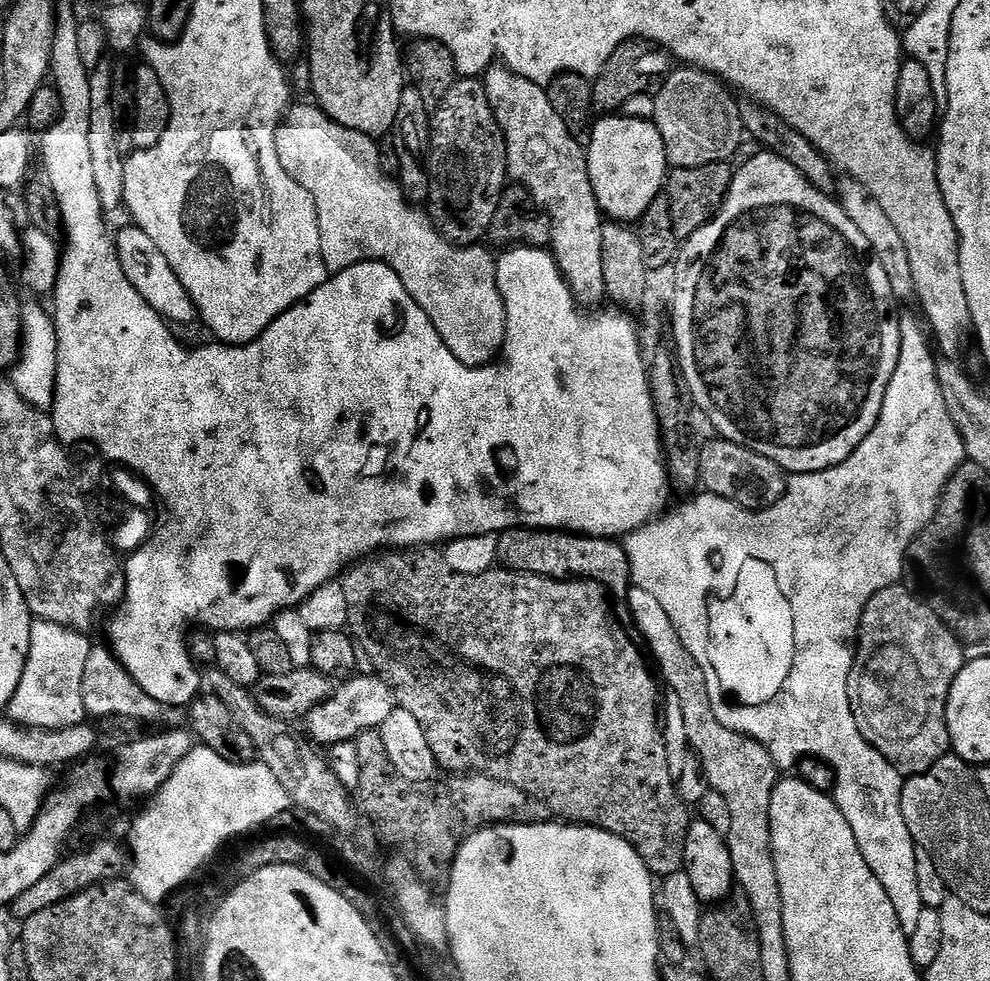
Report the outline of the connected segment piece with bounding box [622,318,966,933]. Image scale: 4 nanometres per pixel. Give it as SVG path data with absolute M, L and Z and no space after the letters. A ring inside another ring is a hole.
M908 318L901 319L900 321L900 357L898 358L898 366L894 366L894 374L890 378L890 386L886 386L886 400L885 405L890 407L890 416L900 423L900 429L897 430L896 436L880 436L881 434L873 434L867 436L863 442L858 446L858 450L854 450L854 454L850 454L850 458L846 458L846 462L842 462L838 466L833 468L827 468L821 472L801 472L791 477L788 491L785 492L783 498L781 498L776 505L772 508L761 508L759 510L749 510L741 508L740 505L730 502L726 498L721 496L715 496L710 491L705 491L704 496L696 494L691 497L692 500L689 504L684 504L677 510L673 516L669 514L661 515L659 518L651 520L649 524L644 524L638 530L628 533L623 537L622 543L626 550L626 558L630 562L630 570L632 571L633 585L642 590L648 591L650 594L654 594L654 598L658 598L658 603L661 604L662 610L666 610L667 616L670 618L670 622L674 622L674 630L678 630L678 638L682 638L682 646L686 646L686 650L690 650L690 654L694 658L694 662L698 662L698 666L702 666L702 674L706 674L706 690L710 690L710 706L714 710L714 718L718 718L718 722L722 722L722 726L726 726L730 730L735 732L741 732L744 736L749 736L752 740L758 741L763 748L768 751L770 758L774 761L777 769L784 770L784 768L795 769L799 765L800 761L805 756L819 756L822 760L827 760L832 765L832 769L836 771L836 786L834 789L834 799L838 810L842 810L842 814L846 818L846 822L850 822L850 830L854 830L854 838L858 838L858 850L862 850L862 858L866 858L866 866L870 866L870 870L874 870L874 878L878 878L878 882L882 882L882 886L886 889L886 894L890 898L890 902L894 905L894 911L898 914L898 922L902 922L902 930L906 933L912 932L914 926L918 922L918 917L922 915L922 910L925 908L922 902L922 894L918 894L918 866L916 865L916 843L912 840L910 830L906 826L906 822L902 818L902 790L904 789L905 777L900 775L900 771L888 761L887 758L881 752L879 752L874 746L870 746L870 742L866 742L866 738L862 738L862 730L858 730L858 722L854 722L854 714L850 710L850 694L848 693L848 679L850 678L850 670L854 666L854 658L856 657L856 642L860 638L860 623L862 622L862 614L866 610L866 606L870 602L870 598L874 598L874 594L878 594L878 590L886 590L891 584L901 583L902 577L900 575L904 572L904 560L906 564L906 557L909 555L912 547L912 540L929 524L936 516L936 509L940 507L940 497L944 494L944 489L947 488L950 478L955 472L961 471L962 465L965 463L966 457L964 455L964 443L962 442L962 434L958 434L958 426L954 426L954 418L950 418L950 414L946 410L946 398L942 398L942 386L938 384L938 374L936 373L936 365L938 363L937 357L932 357L932 348L928 345L928 340L924 337L924 332L915 324L914 321L908 320Z

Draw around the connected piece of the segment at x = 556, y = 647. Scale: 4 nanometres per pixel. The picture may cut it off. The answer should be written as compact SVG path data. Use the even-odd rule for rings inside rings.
M432 546L409 548L407 550L388 550L383 554L373 554L365 559L359 560L359 562L347 569L342 583L349 607L349 614L351 616L350 628L354 633L355 639L358 641L359 647L368 656L368 664L371 665L371 667L376 667L373 668L375 675L383 678L390 686L390 690L396 695L397 705L406 710L410 710L410 714L414 714L414 718L418 718L419 724L422 725L423 732L426 733L426 742L430 742L430 750L434 750L434 758L436 759L437 765L439 765L443 771L445 768L448 774L481 772L490 778L498 778L502 782L510 782L510 786L518 786L518 790L526 790L528 797L533 800L541 800L555 815L556 812L560 815L557 817L563 818L565 821L573 824L590 828L600 828L603 832L611 834L615 839L624 840L628 843L628 847L635 850L636 855L642 858L645 869L651 872L653 877L663 878L683 869L686 834L688 833L688 828L692 825L693 817L691 815L688 816L688 812L690 812L689 805L684 804L682 798L676 793L676 780L670 774L670 761L666 759L666 742L664 741L664 729L662 727L662 712L658 707L658 701L661 699L662 692L656 689L657 677L654 675L653 669L651 667L648 669L647 666L644 665L645 653L643 651L640 653L639 650L636 649L637 641L635 639L632 641L631 638L628 637L627 630L616 621L616 616L612 613L613 601L601 584L596 584L593 580L547 580L545 576L529 576L522 572L509 572L508 569L503 566L494 567L486 574L474 574L473 576L458 574L454 570L450 570L450 566L446 566L443 555Z

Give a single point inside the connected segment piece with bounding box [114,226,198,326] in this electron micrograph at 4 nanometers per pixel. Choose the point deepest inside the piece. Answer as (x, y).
(141, 261)

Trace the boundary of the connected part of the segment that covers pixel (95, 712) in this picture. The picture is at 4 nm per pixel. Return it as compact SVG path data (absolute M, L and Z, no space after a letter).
M93 647L90 658L86 658L86 671L82 673L82 702L89 717L113 716L122 714L122 718L138 718L149 726L172 726L181 719L181 709L171 708L168 704L158 702L130 678L120 659L107 647Z

